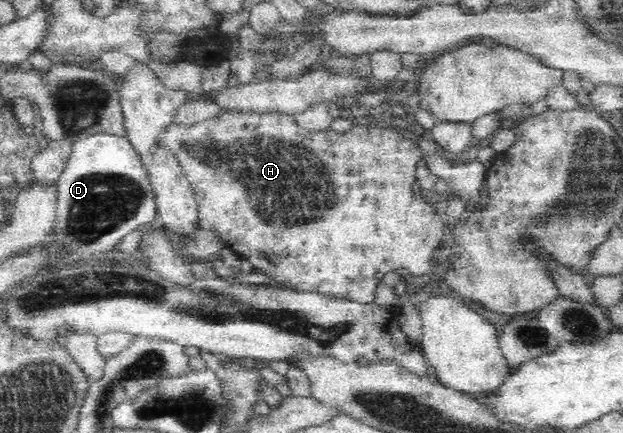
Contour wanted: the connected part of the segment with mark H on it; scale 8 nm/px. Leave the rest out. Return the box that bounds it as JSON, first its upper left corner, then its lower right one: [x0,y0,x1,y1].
[157,111,448,304]

